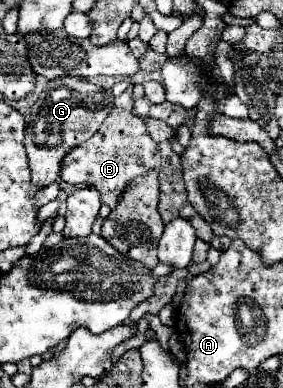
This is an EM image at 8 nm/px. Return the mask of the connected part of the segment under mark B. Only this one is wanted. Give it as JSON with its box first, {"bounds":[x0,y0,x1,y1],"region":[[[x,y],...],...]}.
{"bounds":[61,89,213,243],"region":[[[127,89],[121,97],[115,97],[115,105],[109,117],[105,119],[105,123],[101,125],[101,129],[89,141],[77,145],[77,149],[71,149],[65,155],[65,161],[61,161],[61,179],[73,185],[81,185],[81,183],[93,185],[101,193],[101,201],[113,209],[119,203],[123,189],[135,177],[145,175],[151,169],[155,169],[161,181],[159,213],[161,213],[163,223],[169,223],[175,217],[183,217],[191,221],[193,229],[197,231],[197,237],[209,243],[213,231],[209,229],[209,223],[203,217],[199,217],[199,213],[187,201],[179,155],[171,149],[169,143],[155,143],[149,137],[149,131],[145,129],[145,121],[135,117],[131,109],[133,109],[133,99],[131,99],[131,91]]]}

